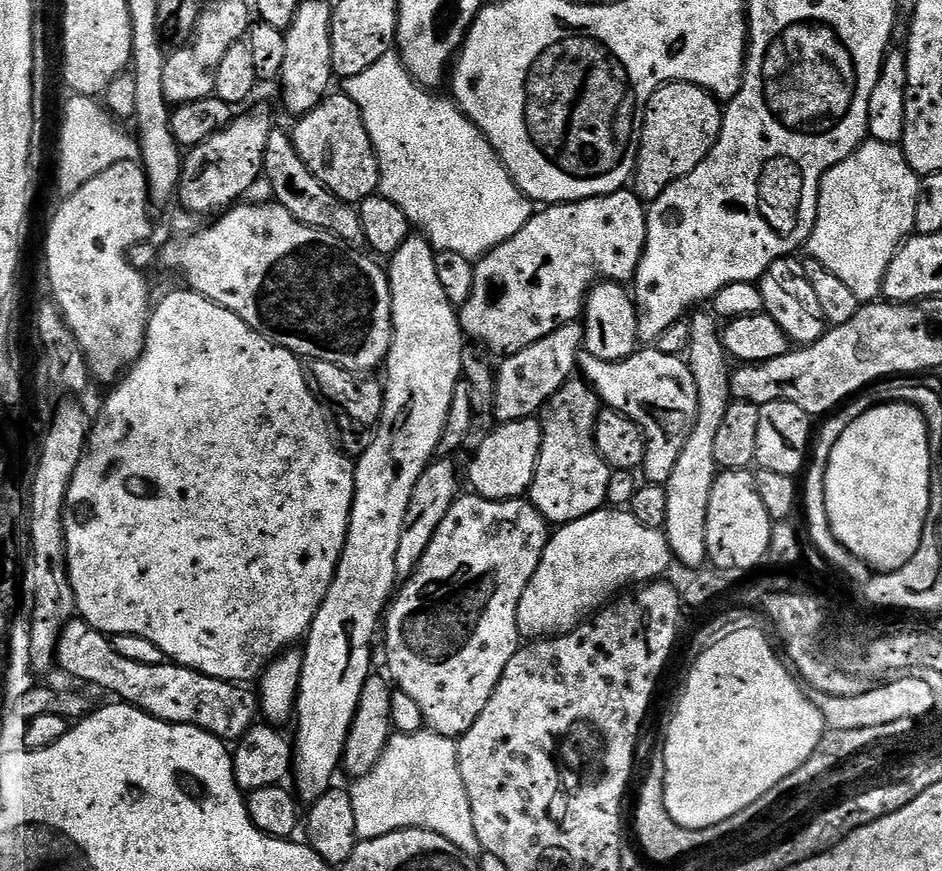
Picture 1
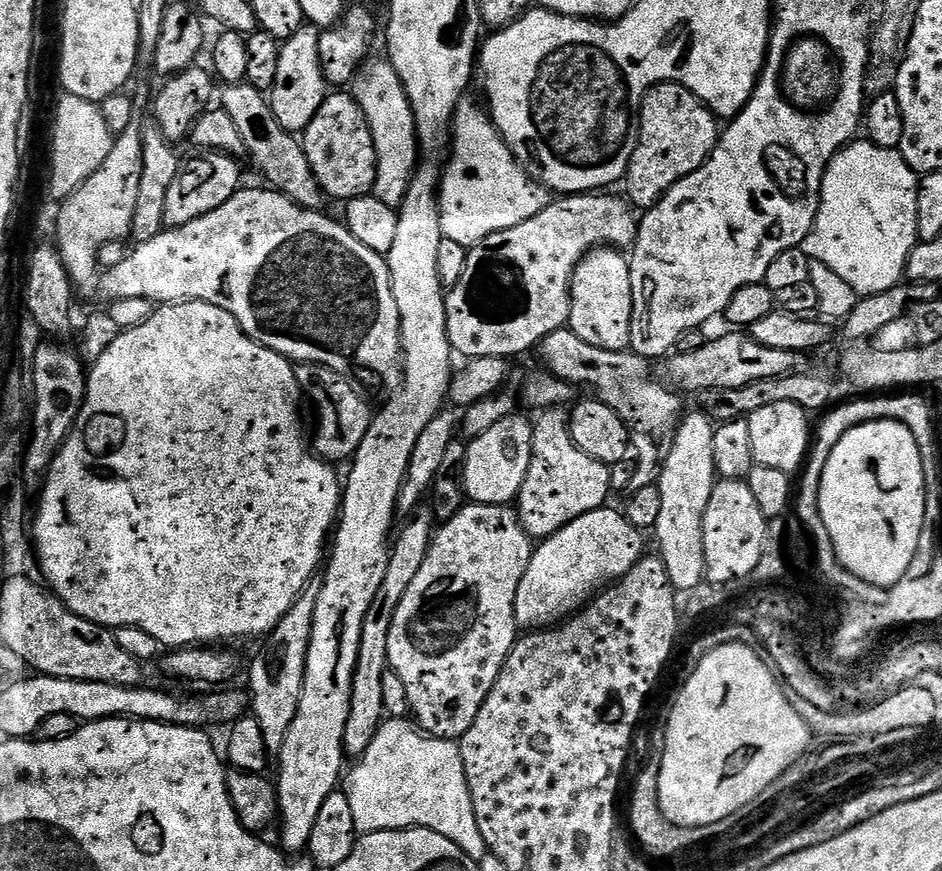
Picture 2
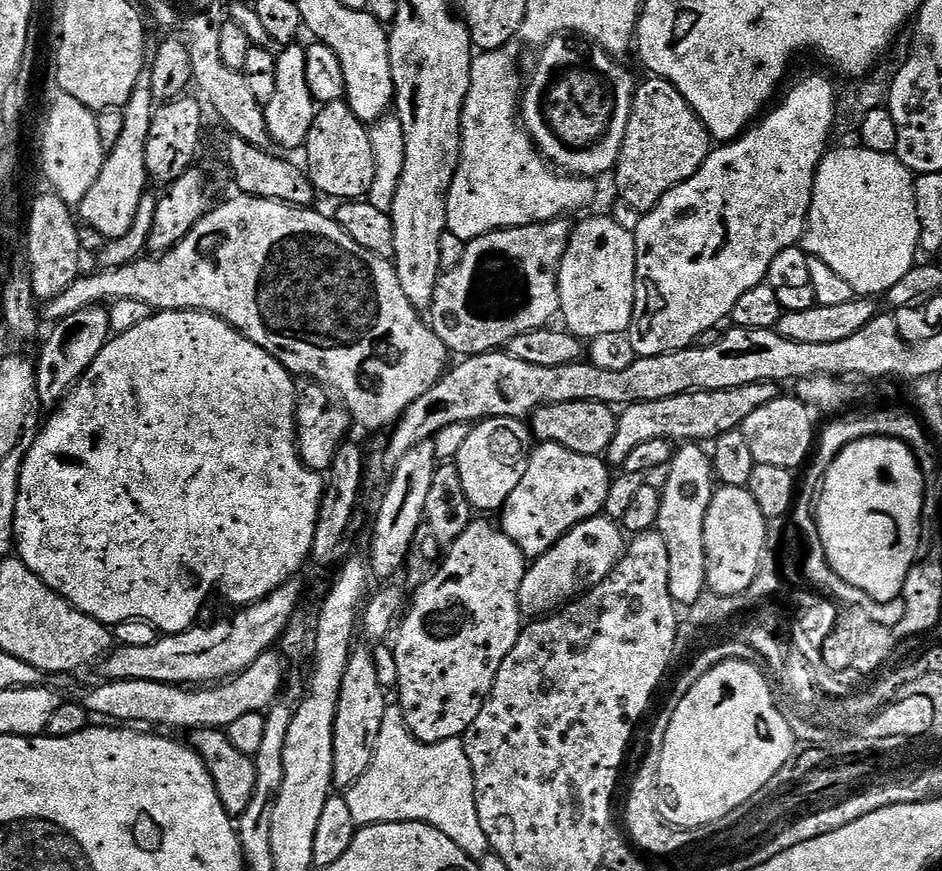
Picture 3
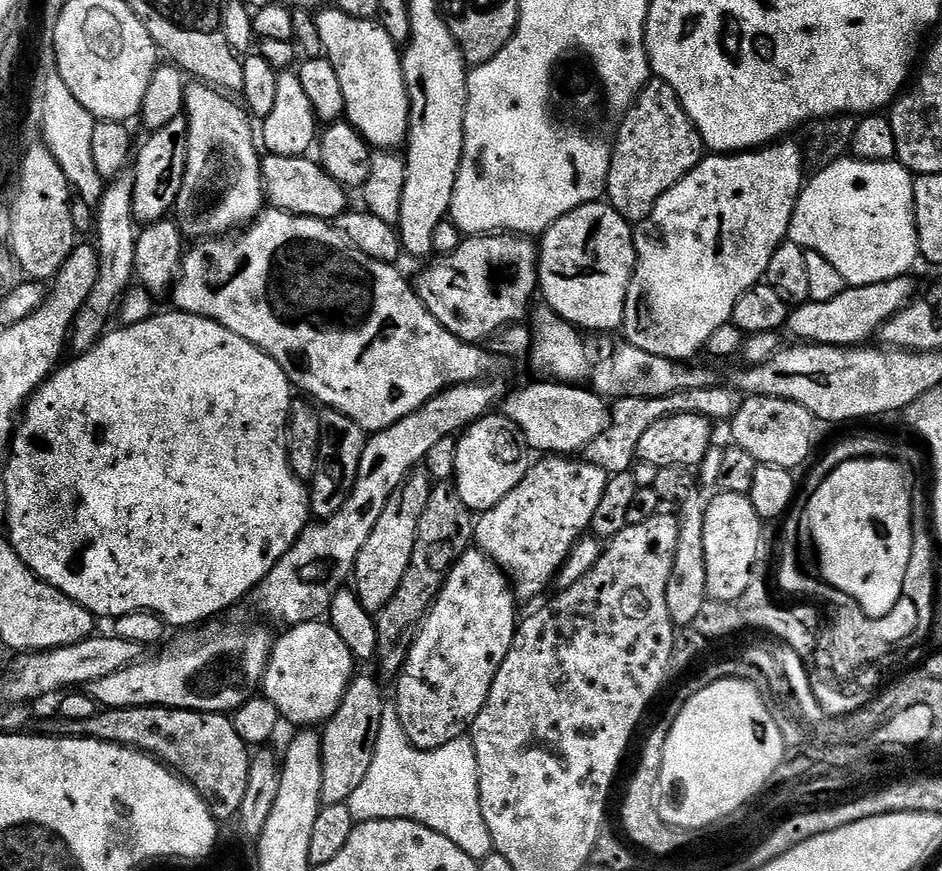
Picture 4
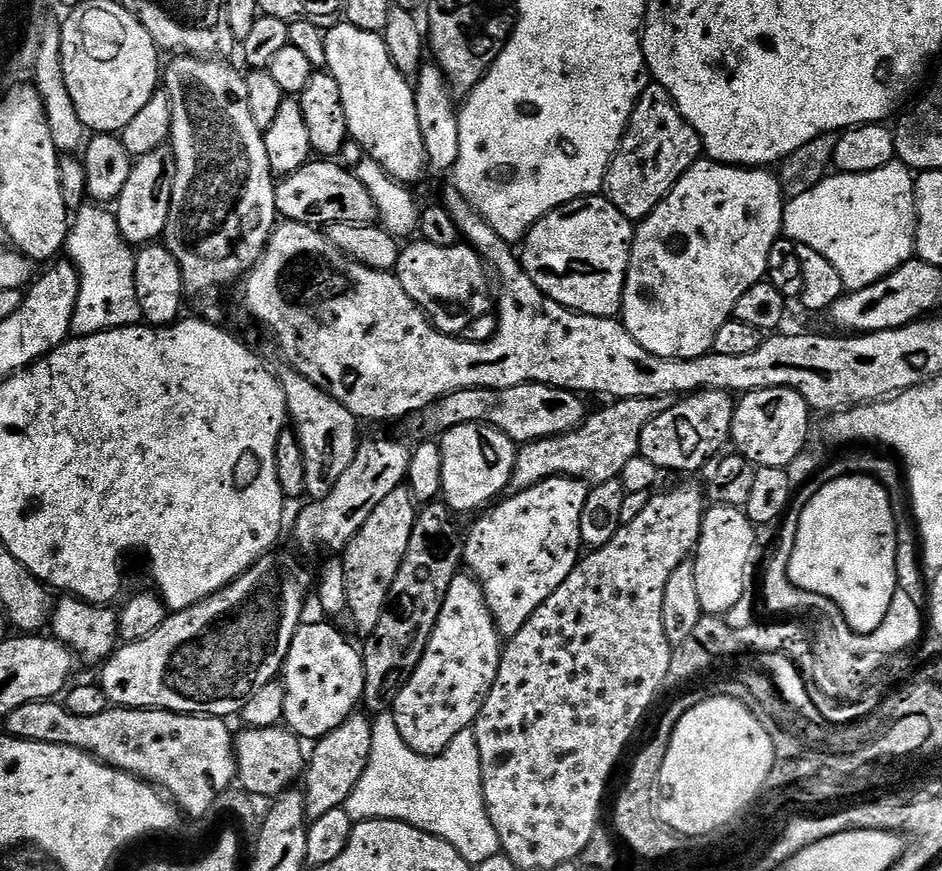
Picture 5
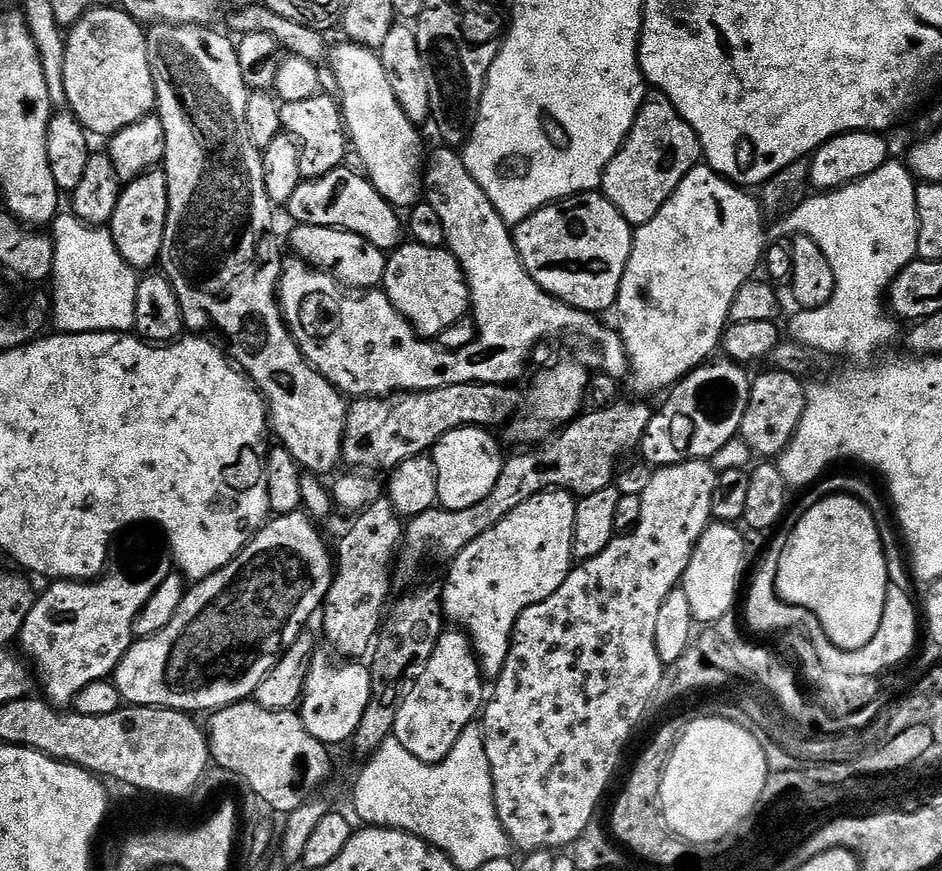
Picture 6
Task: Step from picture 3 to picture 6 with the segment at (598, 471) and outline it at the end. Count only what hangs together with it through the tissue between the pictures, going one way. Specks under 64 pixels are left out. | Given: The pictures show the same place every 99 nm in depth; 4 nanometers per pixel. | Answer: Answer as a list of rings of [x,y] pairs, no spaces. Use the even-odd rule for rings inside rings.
[[[555,490],[539,492],[534,498],[522,502],[522,506],[518,506],[518,510],[510,510],[510,514],[506,514],[506,518],[502,518],[502,522],[498,522],[498,526],[486,530],[486,534],[474,538],[474,542],[470,542],[465,546],[457,556],[451,557],[450,564],[452,564],[452,569],[448,572],[448,581],[442,584],[444,615],[451,623],[453,620],[456,623],[453,625],[459,626],[464,635],[472,641],[472,650],[476,654],[477,662],[480,663],[480,675],[484,677],[485,681],[494,682],[502,674],[502,670],[506,666],[508,651],[512,645],[512,631],[520,615],[526,610],[530,610],[530,606],[540,604],[546,598],[550,598],[550,594],[554,594],[554,590],[558,590],[558,586],[562,586],[562,582],[566,582],[566,578],[572,573],[574,567],[572,535],[574,534],[574,514],[576,513],[577,503],[577,497],[570,492],[558,492]]]

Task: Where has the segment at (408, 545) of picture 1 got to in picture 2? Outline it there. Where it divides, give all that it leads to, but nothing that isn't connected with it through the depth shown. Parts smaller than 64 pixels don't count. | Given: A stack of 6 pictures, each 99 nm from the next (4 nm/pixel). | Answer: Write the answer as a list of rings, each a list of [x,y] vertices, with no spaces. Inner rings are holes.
[[[421,506],[414,509],[410,515],[403,517],[402,523],[404,525],[401,528],[399,525],[390,544],[386,578],[382,578],[382,586],[378,586],[378,594],[374,594],[374,602],[370,602],[370,610],[366,610],[366,618],[362,622],[362,642],[358,642],[358,660],[344,735],[344,751],[352,758],[360,757],[368,749],[370,742],[374,742],[374,734],[386,719],[382,702],[382,674],[389,671],[390,626],[394,626],[398,602],[402,602],[406,590],[410,590],[410,582],[414,582],[418,570],[422,570],[422,562],[426,562],[426,554],[432,545],[434,517],[431,507]]]

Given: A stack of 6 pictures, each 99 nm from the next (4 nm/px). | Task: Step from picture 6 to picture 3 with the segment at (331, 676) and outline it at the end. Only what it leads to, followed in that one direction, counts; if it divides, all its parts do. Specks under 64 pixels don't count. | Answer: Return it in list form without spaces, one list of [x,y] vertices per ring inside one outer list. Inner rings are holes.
[[[275,651],[264,652],[245,672],[239,672],[223,682],[211,686],[177,686],[162,682],[138,682],[137,680],[109,680],[100,682],[82,697],[82,703],[93,717],[109,716],[112,722],[127,722],[136,726],[162,724],[163,729],[218,728],[226,730],[230,722],[251,712],[264,712],[277,703],[280,687],[284,684],[284,668]]]

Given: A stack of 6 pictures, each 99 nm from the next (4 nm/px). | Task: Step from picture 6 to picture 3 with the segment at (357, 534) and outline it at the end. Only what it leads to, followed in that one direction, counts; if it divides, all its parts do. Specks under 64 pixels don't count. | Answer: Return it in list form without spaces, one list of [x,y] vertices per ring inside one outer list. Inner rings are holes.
[[[432,440],[422,442],[402,454],[402,458],[391,469],[392,481],[380,500],[380,509],[376,512],[376,525],[372,528],[372,541],[368,544],[366,559],[371,575],[388,582],[409,563],[414,534],[418,534],[418,526],[422,522],[422,510],[426,510],[426,498],[436,473],[436,451]]]

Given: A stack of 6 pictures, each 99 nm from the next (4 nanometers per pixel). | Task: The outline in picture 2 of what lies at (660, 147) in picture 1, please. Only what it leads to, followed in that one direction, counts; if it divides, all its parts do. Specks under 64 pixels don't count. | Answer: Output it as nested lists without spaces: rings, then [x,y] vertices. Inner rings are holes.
[[[655,84],[640,102],[634,154],[626,185],[633,209],[653,208],[682,178],[694,174],[716,149],[722,131],[717,116],[681,84]]]

